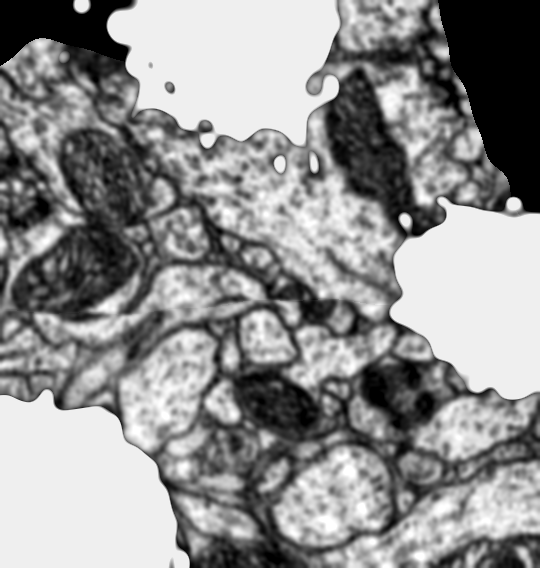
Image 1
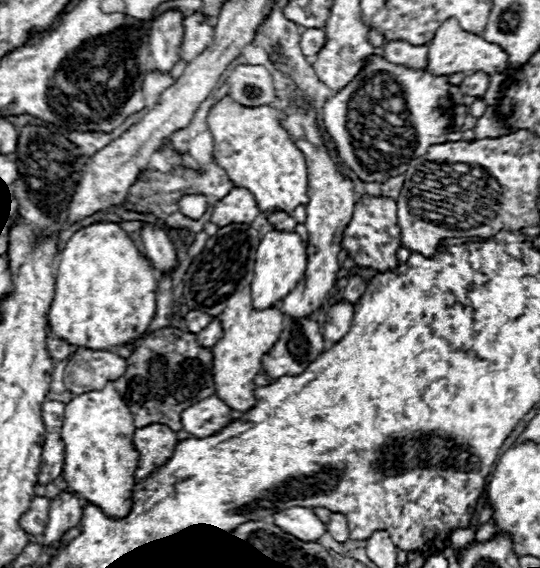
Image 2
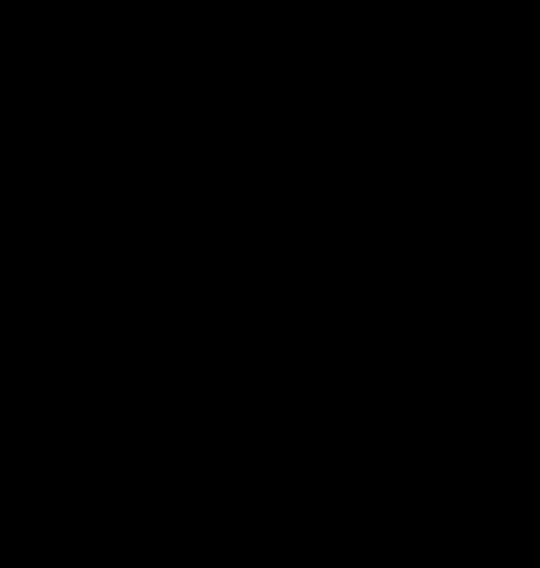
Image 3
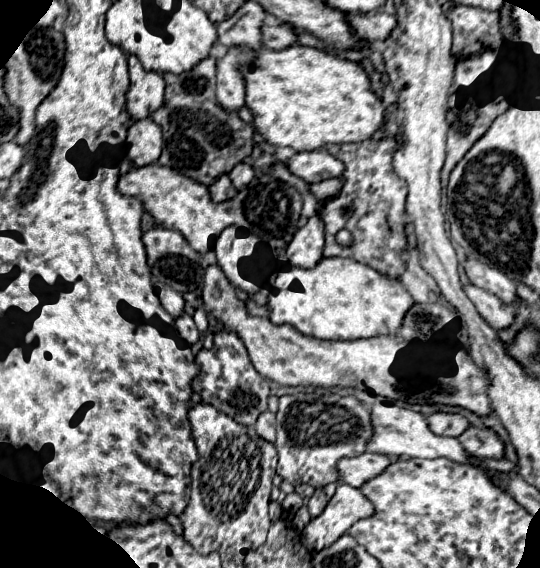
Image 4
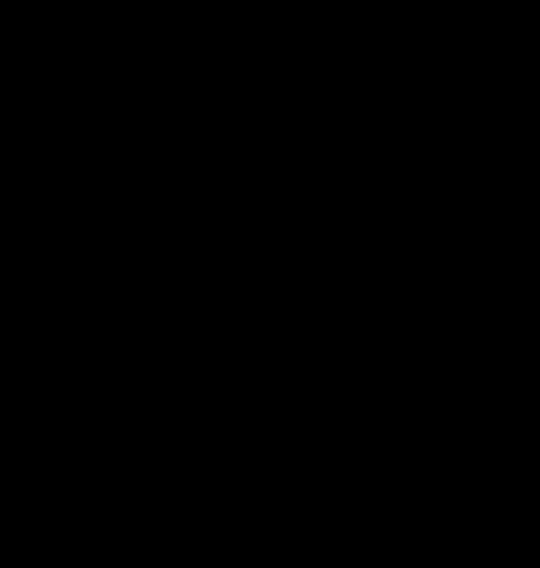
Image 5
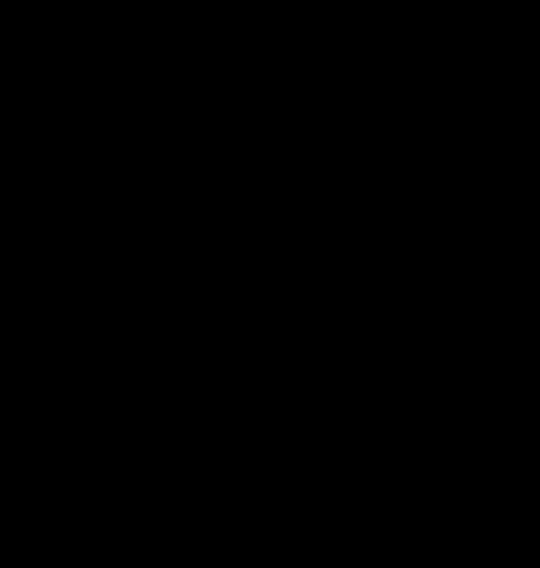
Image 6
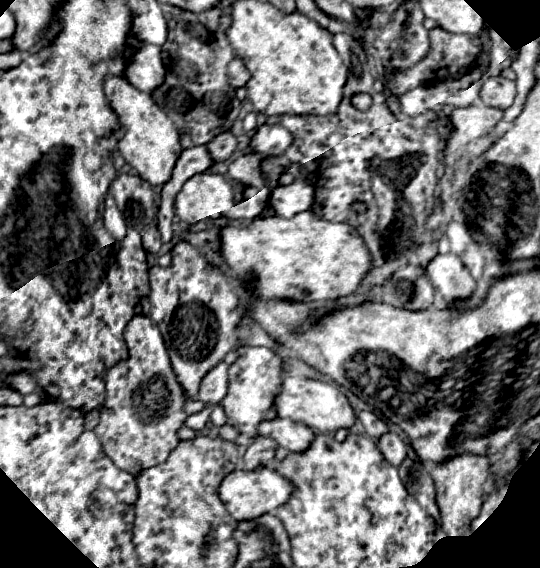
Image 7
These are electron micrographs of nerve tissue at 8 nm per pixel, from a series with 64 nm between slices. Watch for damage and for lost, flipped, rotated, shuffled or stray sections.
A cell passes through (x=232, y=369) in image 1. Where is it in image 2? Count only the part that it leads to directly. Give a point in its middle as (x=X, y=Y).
(x=282, y=221)

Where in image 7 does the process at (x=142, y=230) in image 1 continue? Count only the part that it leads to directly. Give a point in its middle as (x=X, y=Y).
(x=213, y=386)

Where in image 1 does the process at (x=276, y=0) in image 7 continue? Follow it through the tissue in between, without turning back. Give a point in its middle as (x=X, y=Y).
(x=405, y=499)

